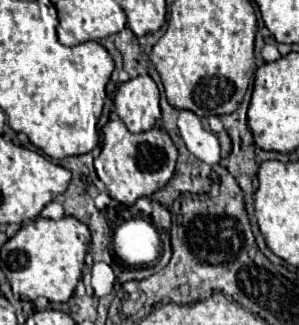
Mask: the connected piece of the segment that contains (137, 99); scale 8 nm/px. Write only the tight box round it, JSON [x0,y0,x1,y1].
[115,75,161,133]

